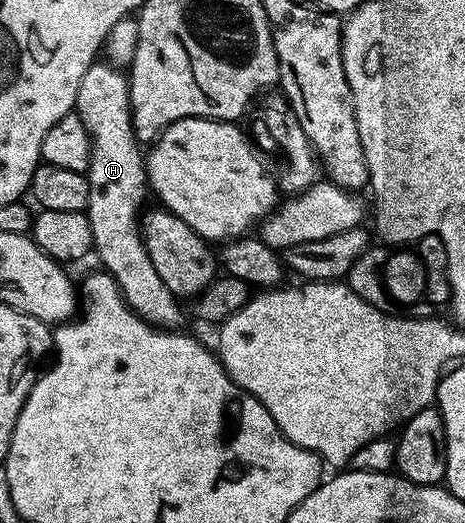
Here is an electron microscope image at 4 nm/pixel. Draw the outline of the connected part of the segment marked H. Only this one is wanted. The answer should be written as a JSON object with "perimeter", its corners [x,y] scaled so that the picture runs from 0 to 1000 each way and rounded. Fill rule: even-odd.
{"perimeter":[[[204,117],[170,155],[163,226],[191,258],[191,394],[187,409],[204,488],[217,493],[215,509],[241,526],[280,591],[314,618],[340,629],[387,627],[389,595],[381,589],[383,566],[359,553],[355,533],[333,522],[325,495],[316,491],[312,465],[303,459],[299,413],[303,386],[316,373],[316,312],[295,285],[297,268],[286,254],[286,228],[277,203],[275,164],[191,166],[204,147],[217,159],[234,159],[252,136],[219,117]]]}

